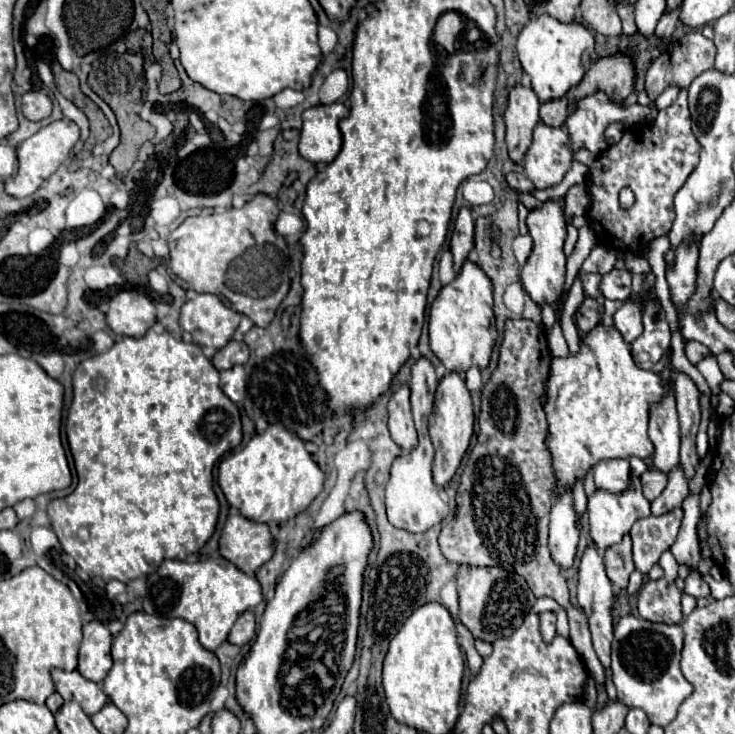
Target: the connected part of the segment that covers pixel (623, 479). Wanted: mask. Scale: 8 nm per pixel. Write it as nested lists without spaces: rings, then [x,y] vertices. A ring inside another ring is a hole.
[[[606,459],[594,467],[596,489],[624,493],[630,485],[630,463],[624,459]]]

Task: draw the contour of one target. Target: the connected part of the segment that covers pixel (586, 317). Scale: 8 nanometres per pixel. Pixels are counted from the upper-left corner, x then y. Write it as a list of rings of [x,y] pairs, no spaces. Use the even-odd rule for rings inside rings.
[[[584,299],[580,309],[574,315],[574,321],[582,333],[592,331],[602,319],[602,305],[596,299]]]

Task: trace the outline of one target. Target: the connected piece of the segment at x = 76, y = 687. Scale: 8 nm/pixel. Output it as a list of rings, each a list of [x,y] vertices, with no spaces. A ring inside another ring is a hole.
[[[52,669],[52,679],[56,685],[56,691],[64,697],[64,701],[80,703],[86,715],[94,715],[108,701],[102,687],[94,681],[84,679],[78,671],[68,673],[62,669]]]

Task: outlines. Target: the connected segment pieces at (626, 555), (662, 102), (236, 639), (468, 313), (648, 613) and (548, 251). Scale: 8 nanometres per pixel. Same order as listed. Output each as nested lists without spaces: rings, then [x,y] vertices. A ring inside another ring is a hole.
[[[628,535],[622,539],[622,543],[604,551],[604,567],[606,567],[606,575],[612,581],[612,585],[616,589],[626,589],[628,577],[634,571],[632,541],[628,539]]]
[[[668,87],[668,91],[664,91],[656,101],[654,101],[654,105],[656,105],[656,109],[666,109],[674,99],[676,99],[676,95],[678,95],[678,87]]]
[[[244,611],[244,613],[238,617],[238,621],[234,623],[234,627],[232,627],[230,635],[228,635],[228,641],[230,641],[232,645],[240,645],[240,647],[242,647],[242,645],[246,645],[246,643],[252,641],[254,633],[256,633],[254,613],[252,613],[252,611]]]
[[[466,261],[456,279],[446,285],[430,309],[430,349],[450,373],[466,373],[470,367],[486,369],[498,337],[492,313],[492,283],[478,265]]]
[[[666,551],[660,557],[660,567],[664,569],[664,577],[658,581],[648,581],[640,593],[638,593],[638,611],[640,617],[652,623],[680,623],[682,621],[682,607],[680,607],[680,597],[682,591],[676,587],[676,573],[678,573],[678,563],[670,551]]]
[[[546,201],[540,209],[530,211],[526,223],[530,229],[530,235],[534,239],[534,249],[526,261],[526,265],[520,271],[522,283],[530,299],[538,305],[554,305],[558,297],[564,291],[564,275],[566,275],[566,255],[562,251],[564,239],[566,239],[566,217],[562,211],[564,201]]]

